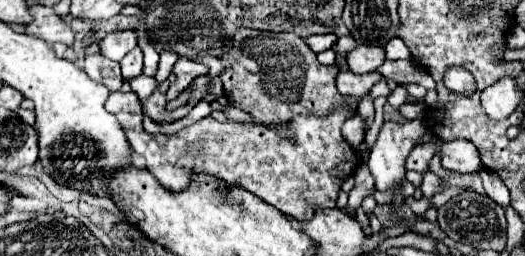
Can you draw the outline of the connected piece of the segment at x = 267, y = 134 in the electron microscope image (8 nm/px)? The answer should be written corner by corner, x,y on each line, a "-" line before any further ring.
111,92
105,104
107,112
117,116
129,146
145,156
147,170
171,192
187,188
191,174
203,172
231,186
241,186
263,202
275,206
287,216
299,222
307,222
313,216
313,208
335,208
337,194
347,176
361,164
361,156
341,136
343,122
351,116
347,108
337,108
331,116
297,116
291,120
295,142
281,138
275,130
241,124
241,122
219,122
211,116
192,126
171,134
165,146
159,146
153,134
143,128
142,105
135,92

